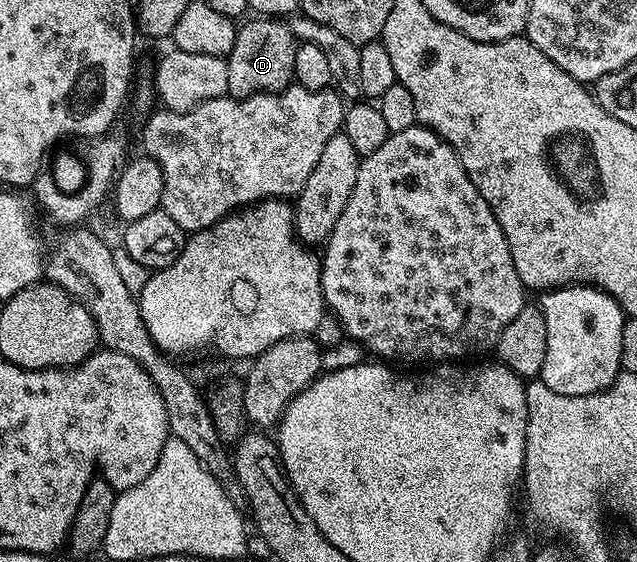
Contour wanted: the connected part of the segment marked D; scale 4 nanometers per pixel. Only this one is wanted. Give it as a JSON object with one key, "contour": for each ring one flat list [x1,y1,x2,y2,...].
{"contour":[[253,16,246,26,242,25,235,36,235,48,231,48,228,56,227,88,230,98,250,98,253,94,277,94,286,90,293,82,293,69,295,68,295,52,298,40,290,30,290,23,278,20,273,16]]}

